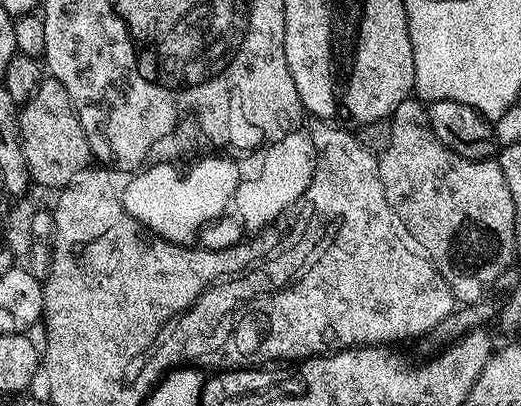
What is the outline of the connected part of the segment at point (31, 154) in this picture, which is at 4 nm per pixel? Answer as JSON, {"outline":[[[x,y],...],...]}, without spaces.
{"outline":[[[52,78],[42,79],[39,90],[26,104],[20,105],[21,145],[23,158],[27,162],[29,179],[34,185],[42,184],[45,188],[60,190],[90,167],[91,153],[87,134],[73,109],[67,90],[59,81]]]}

